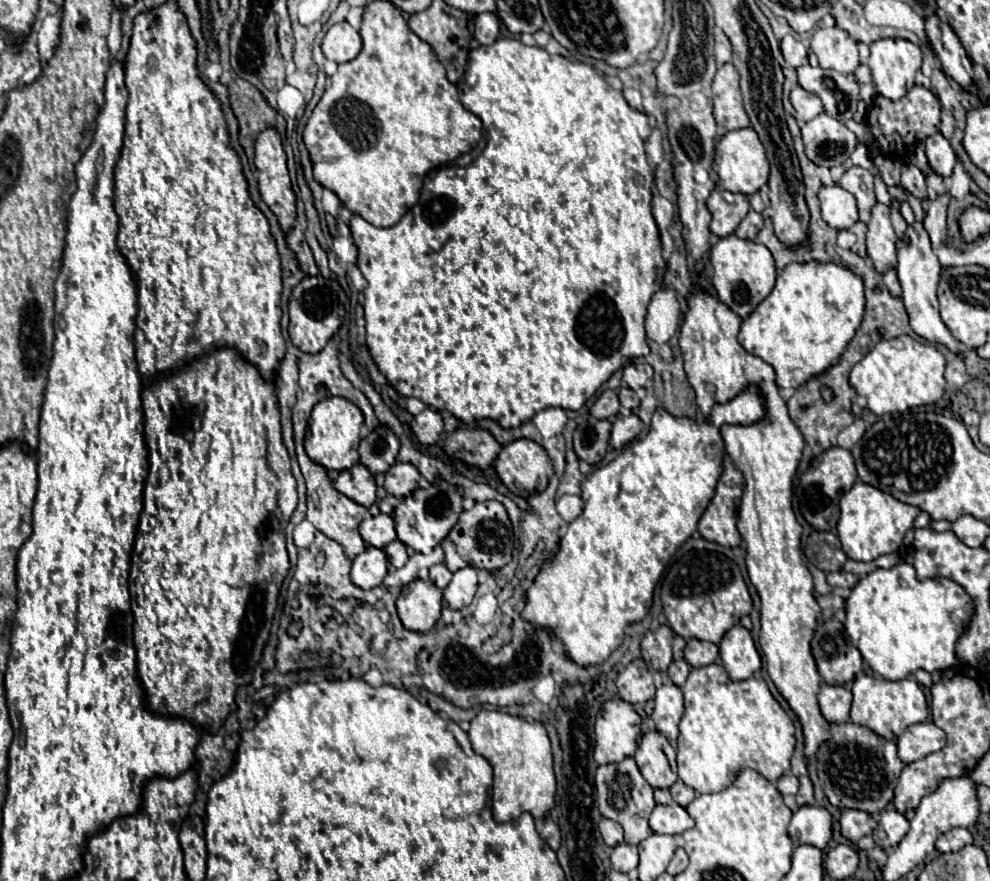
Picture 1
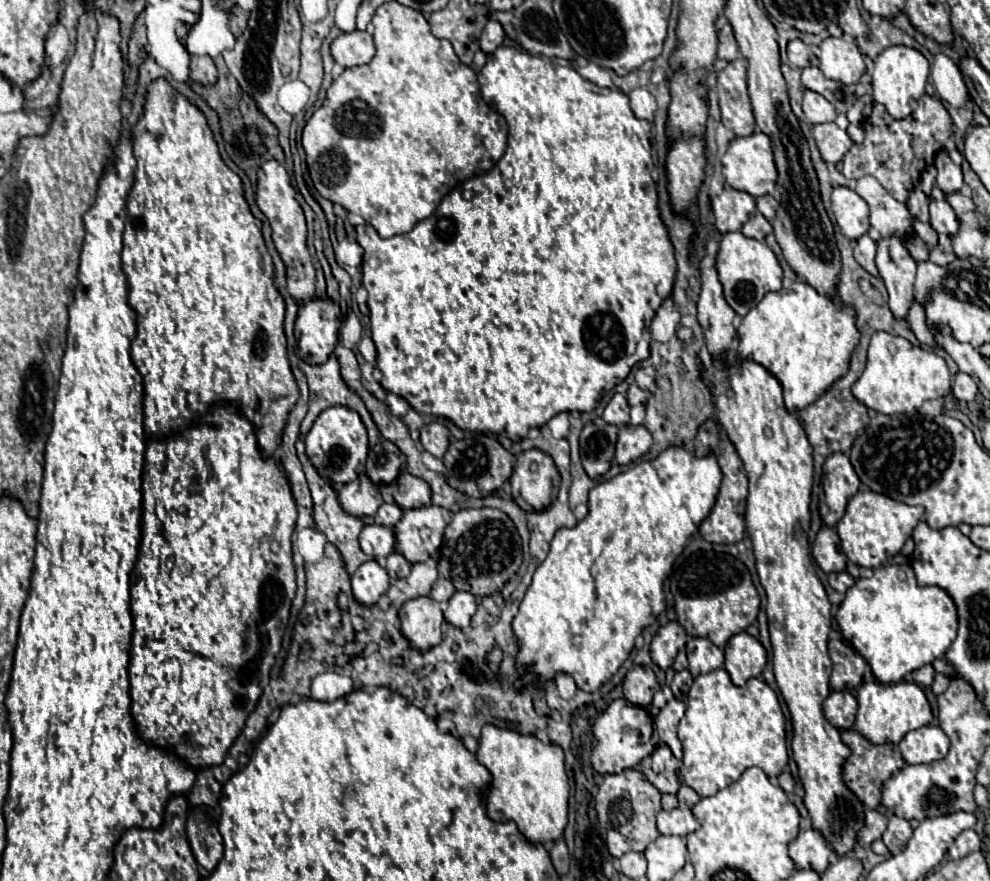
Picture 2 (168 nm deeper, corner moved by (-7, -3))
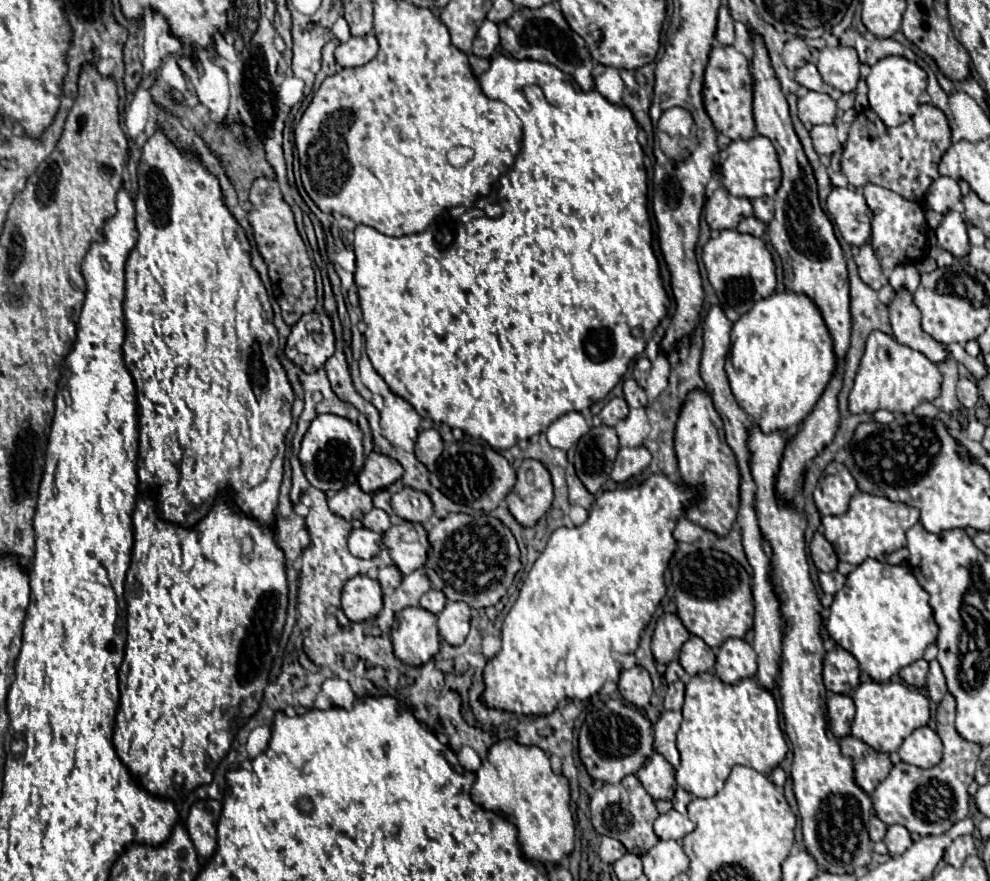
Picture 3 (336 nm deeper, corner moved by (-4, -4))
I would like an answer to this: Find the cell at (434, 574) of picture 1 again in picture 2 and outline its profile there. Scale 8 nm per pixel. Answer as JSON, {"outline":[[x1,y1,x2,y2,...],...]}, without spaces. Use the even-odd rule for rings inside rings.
{"outline":[[440,575,440,577,436,579,436,583,432,585,432,593,430,593,430,597,436,599,438,603,446,603,446,601,452,597,454,591,456,591,454,585,452,585,448,579,442,579,442,575]]}

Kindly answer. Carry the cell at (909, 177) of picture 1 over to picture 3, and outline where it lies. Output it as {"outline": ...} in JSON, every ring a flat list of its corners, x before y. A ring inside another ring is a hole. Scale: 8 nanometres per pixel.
{"outline":[[951,210,945,214,941,226,935,230,937,241,943,250,957,258,965,258,969,254,969,236,967,236,967,226,961,218,959,212]]}

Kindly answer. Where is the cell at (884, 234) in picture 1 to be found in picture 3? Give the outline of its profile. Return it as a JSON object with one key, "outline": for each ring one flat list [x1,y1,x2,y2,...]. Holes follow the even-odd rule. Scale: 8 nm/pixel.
{"outline":[[893,292,889,304,889,318,893,326,893,336,897,342,923,352,931,362,939,364,949,358,949,350,945,344,939,344,935,338,927,336,919,324,919,310,913,304,913,298,905,292]]}

